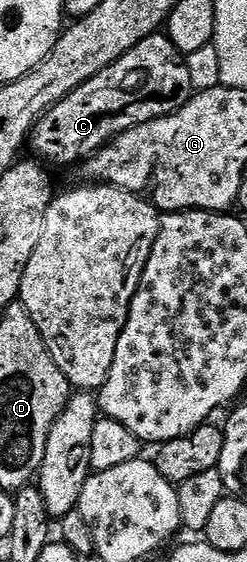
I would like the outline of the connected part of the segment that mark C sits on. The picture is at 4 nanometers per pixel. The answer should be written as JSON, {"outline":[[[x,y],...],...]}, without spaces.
{"outline":[[[155,33],[128,49],[128,53],[108,65],[108,69],[81,83],[56,106],[49,107],[35,123],[28,147],[47,164],[78,165],[91,159],[100,148],[107,147],[113,139],[120,137],[120,133],[128,133],[128,129],[136,129],[136,125],[176,113],[188,105],[195,94],[186,56],[172,45],[165,33]]]}

